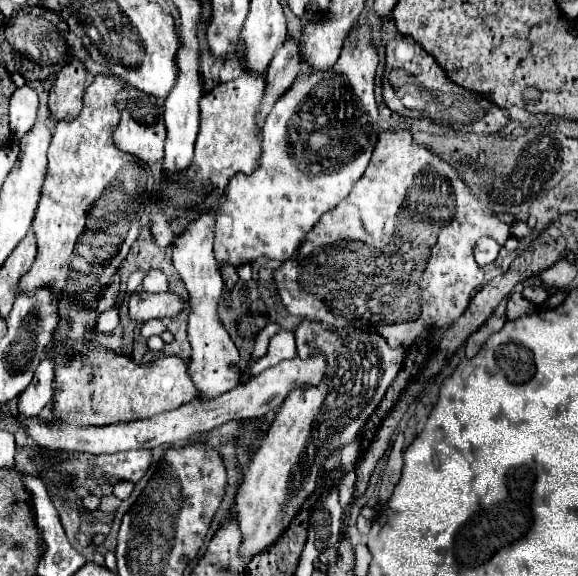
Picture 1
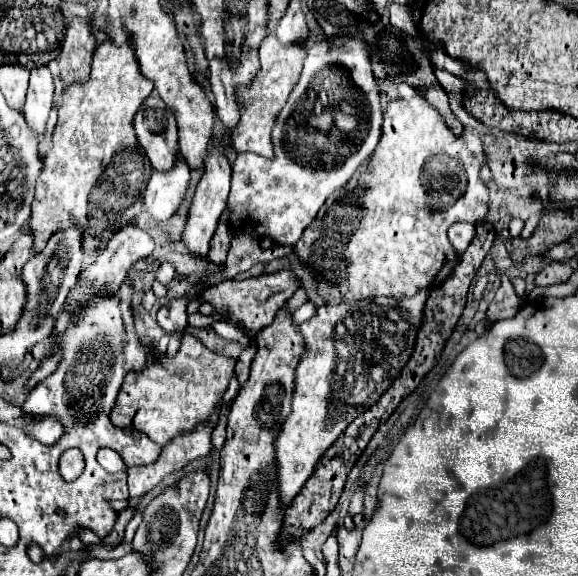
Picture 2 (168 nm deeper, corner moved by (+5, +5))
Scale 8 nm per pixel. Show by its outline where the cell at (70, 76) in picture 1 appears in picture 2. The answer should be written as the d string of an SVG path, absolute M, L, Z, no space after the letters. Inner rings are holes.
M73 18L67 26L65 40L59 52L59 68L65 84L83 82L89 78L91 58L97 48L97 38L87 18Z

